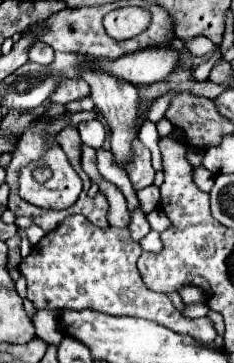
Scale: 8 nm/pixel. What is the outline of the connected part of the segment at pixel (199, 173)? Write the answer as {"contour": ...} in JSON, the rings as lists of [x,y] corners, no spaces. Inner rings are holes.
{"contour":[[[195,167],[193,169],[193,179],[197,181],[197,185],[203,189],[203,191],[211,191],[211,185],[215,181],[215,177],[205,169],[205,167]]]}

